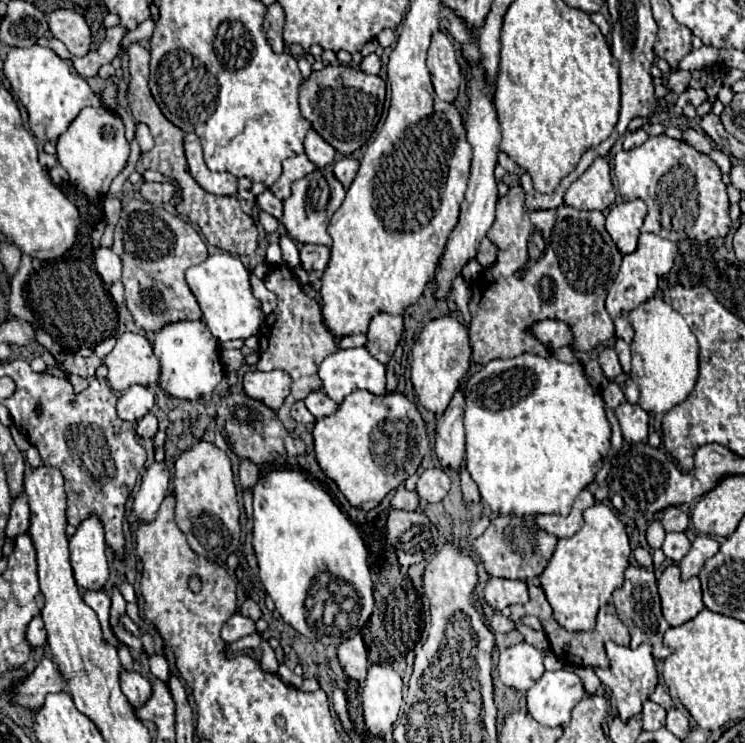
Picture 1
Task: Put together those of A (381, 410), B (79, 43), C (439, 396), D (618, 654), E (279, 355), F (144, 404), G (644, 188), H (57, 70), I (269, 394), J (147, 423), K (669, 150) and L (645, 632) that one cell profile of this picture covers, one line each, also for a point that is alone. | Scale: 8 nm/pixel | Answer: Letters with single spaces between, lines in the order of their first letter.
A
B
C
D
E
F
G K
H
I
J
L

